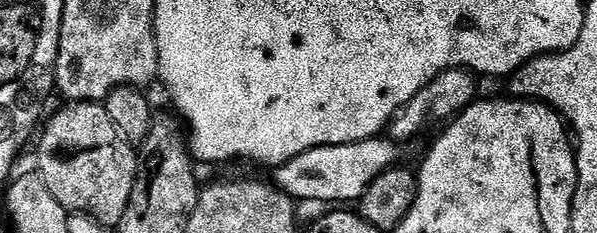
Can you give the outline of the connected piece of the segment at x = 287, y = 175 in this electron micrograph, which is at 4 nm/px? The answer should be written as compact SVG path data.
M379 135L356 143L312 147L277 166L273 170L272 181L279 189L299 202L354 203L361 198L372 179L376 179L376 175L395 164L393 143L395 144L389 136Z

